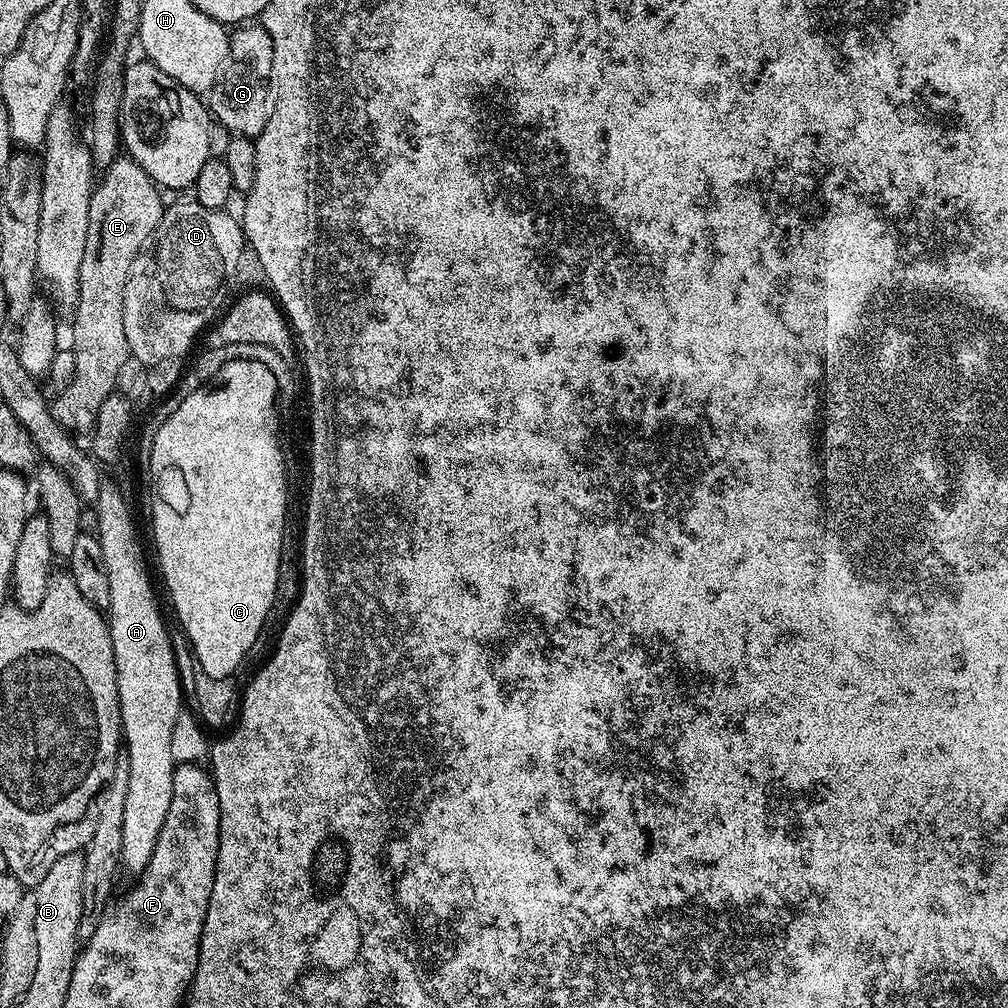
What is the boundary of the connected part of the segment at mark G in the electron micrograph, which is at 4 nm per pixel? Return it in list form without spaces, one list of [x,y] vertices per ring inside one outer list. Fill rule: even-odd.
[[[240,26],[231,33],[228,57],[220,67],[214,86],[206,93],[206,104],[215,123],[225,127],[232,136],[255,138],[266,126],[270,111],[273,58],[274,46],[263,26]]]

